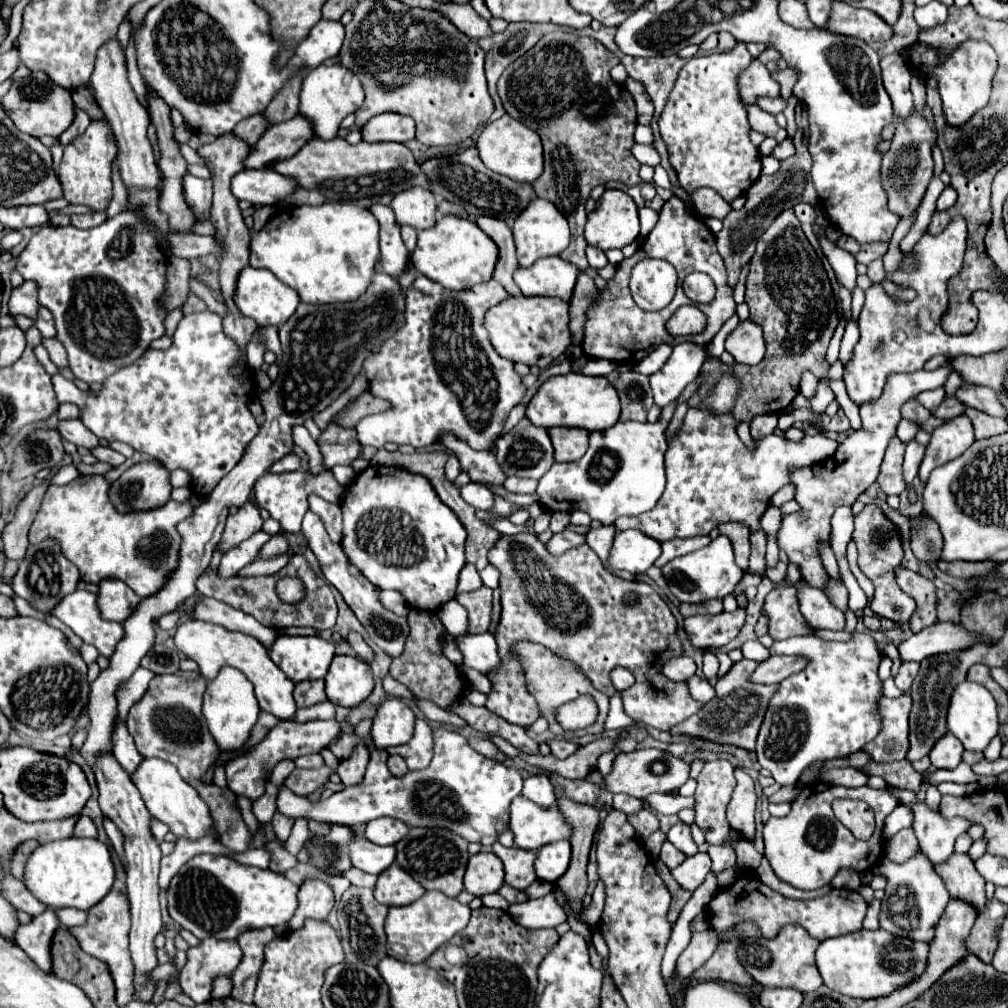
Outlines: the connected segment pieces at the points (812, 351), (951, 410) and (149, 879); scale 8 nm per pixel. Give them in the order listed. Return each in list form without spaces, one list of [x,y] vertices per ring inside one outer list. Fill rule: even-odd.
[[[792,208],[780,212],[780,216],[774,218],[770,228],[756,244],[752,270],[746,282],[746,304],[750,306],[750,318],[764,330],[764,360],[756,366],[734,364],[724,368],[722,360],[706,358],[700,370],[704,384],[688,400],[688,406],[700,406],[700,400],[708,396],[708,390],[714,386],[718,376],[728,370],[728,374],[734,374],[742,380],[742,392],[736,400],[734,412],[738,422],[750,422],[758,414],[782,412],[798,394],[800,380],[806,370],[822,380],[830,368],[826,350],[838,326],[838,300],[834,296],[824,264],[804,236],[800,220]]]
[[[944,398],[940,402],[940,406],[932,412],[932,416],[940,418],[940,420],[950,420],[950,418],[962,414],[962,412],[964,412],[964,406],[956,398]]]
[[[102,756],[96,766],[92,768],[96,774],[98,790],[100,790],[100,808],[102,814],[114,820],[118,828],[124,832],[124,850],[126,850],[126,860],[128,860],[128,902],[130,902],[130,916],[132,916],[132,928],[130,928],[130,954],[132,962],[136,968],[134,976],[134,986],[136,986],[136,1000],[150,1002],[156,984],[146,982],[146,974],[156,968],[156,948],[154,948],[154,936],[162,928],[160,920],[160,904],[158,904],[158,868],[160,868],[160,846],[150,834],[150,812],[146,810],[138,788],[132,784],[130,776],[118,766],[114,756]]]

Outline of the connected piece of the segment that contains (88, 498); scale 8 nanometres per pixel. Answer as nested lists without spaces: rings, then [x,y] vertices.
[[[82,476],[66,486],[50,486],[42,506],[36,514],[36,520],[30,528],[30,544],[38,544],[46,538],[56,538],[62,546],[62,552],[68,560],[72,560],[84,582],[98,584],[104,578],[118,578],[126,582],[140,598],[152,596],[162,588],[166,582],[166,576],[176,568],[178,564],[178,546],[180,546],[180,534],[176,532],[176,524],[182,522],[192,514],[190,502],[174,502],[170,500],[166,506],[150,510],[150,512],[132,512],[132,514],[116,514],[112,504],[108,502],[108,480],[104,476]]]

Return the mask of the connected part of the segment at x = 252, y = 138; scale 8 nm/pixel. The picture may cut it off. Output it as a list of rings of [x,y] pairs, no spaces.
[[[258,114],[258,116],[248,116],[246,120],[238,122],[238,126],[232,132],[252,146],[258,142],[258,138],[264,134],[264,130],[266,130],[266,116]]]

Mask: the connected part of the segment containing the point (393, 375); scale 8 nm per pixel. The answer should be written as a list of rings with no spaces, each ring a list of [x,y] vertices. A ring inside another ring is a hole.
[[[418,274],[414,284],[406,290],[404,326],[398,328],[398,332],[390,336],[386,344],[382,344],[382,350],[376,356],[370,356],[364,364],[370,394],[390,400],[392,406],[390,412],[366,416],[356,424],[360,444],[384,448],[388,442],[398,442],[412,444],[414,448],[424,448],[436,444],[438,436],[454,434],[474,450],[490,450],[494,446],[504,420],[524,396],[524,386],[520,376],[514,372],[512,362],[494,352],[488,334],[482,328],[484,312],[504,298],[508,298],[508,292],[496,280],[478,284],[468,290],[452,292]]]

